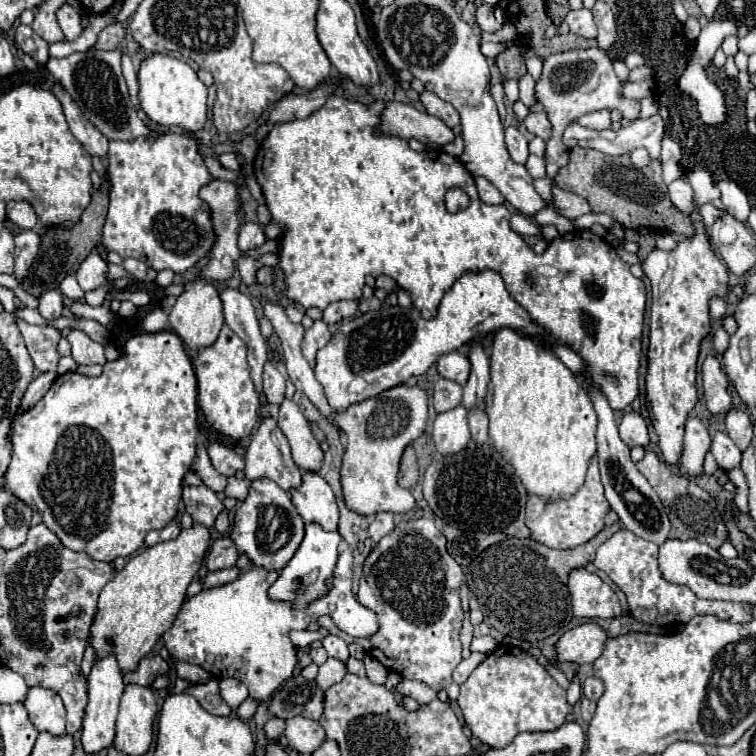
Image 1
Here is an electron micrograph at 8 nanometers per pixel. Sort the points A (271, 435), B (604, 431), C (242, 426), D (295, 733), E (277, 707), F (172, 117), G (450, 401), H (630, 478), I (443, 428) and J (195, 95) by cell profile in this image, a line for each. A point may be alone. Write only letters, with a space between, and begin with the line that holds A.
A
B H
C
D
E
F J
G
I

